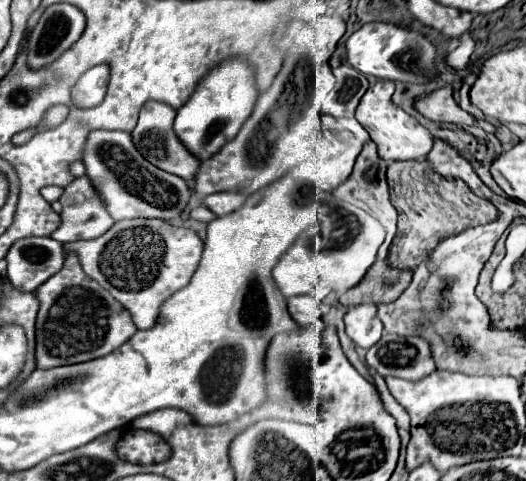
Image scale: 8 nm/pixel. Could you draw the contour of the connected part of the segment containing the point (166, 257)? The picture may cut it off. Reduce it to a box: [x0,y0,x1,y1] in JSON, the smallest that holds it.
[64,220,202,328]

